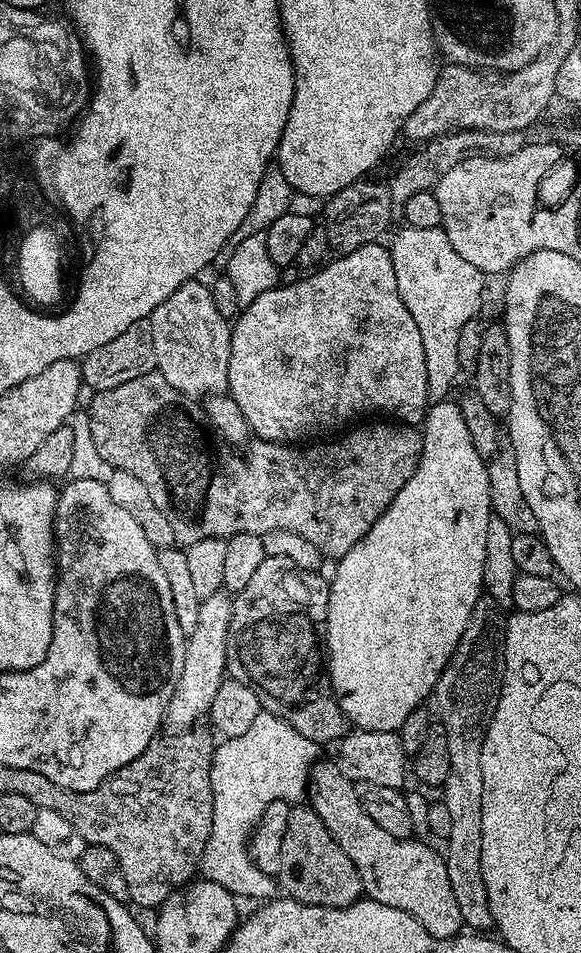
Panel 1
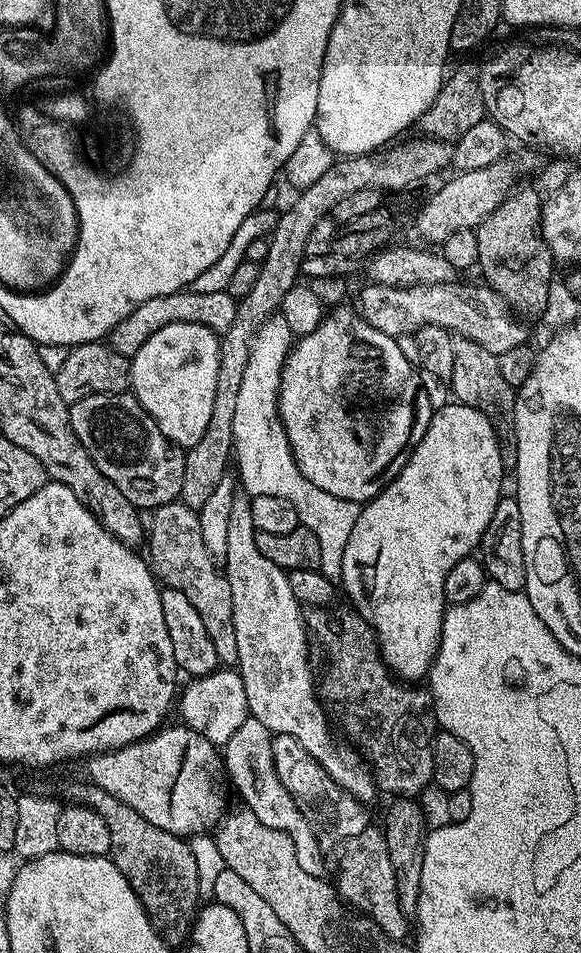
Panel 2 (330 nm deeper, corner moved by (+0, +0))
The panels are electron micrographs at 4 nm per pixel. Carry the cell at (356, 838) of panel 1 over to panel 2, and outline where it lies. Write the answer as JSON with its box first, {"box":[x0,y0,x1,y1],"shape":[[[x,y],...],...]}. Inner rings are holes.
{"box":[222,718,326,877],"shape":[[[250,718],[243,728],[234,730],[232,737],[222,745],[223,751],[236,751],[232,756],[232,769],[229,770],[228,776],[232,779],[233,786],[240,791],[241,798],[246,802],[244,803],[246,808],[257,816],[258,822],[288,834],[294,840],[299,865],[307,873],[323,877],[326,871],[324,871],[324,856],[320,853],[319,842],[316,841],[317,829],[310,823],[306,813],[300,809],[296,799],[286,790],[286,786],[282,786],[272,757],[273,747],[274,733],[266,726],[262,726],[262,722]]]}

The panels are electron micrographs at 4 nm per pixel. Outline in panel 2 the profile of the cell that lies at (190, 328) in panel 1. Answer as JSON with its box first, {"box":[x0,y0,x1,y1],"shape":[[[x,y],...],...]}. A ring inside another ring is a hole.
{"box":[222,499,378,802],"shape":[[[237,499],[230,511],[226,558],[222,561],[222,571],[230,582],[230,598],[234,606],[234,638],[238,638],[238,662],[235,667],[242,678],[242,686],[246,686],[246,702],[251,719],[262,722],[262,726],[266,726],[277,737],[297,740],[336,782],[353,793],[357,800],[368,802],[378,792],[374,777],[367,767],[355,768],[336,757],[336,748],[332,745],[331,734],[328,733],[330,720],[326,715],[325,705],[314,695],[314,672],[312,676],[312,668],[308,665],[310,636],[306,631],[306,616],[300,613],[303,612],[302,606],[290,590],[288,573],[270,562],[270,558],[264,557],[262,550],[258,550],[256,533],[254,518],[250,518],[249,501]]]}

